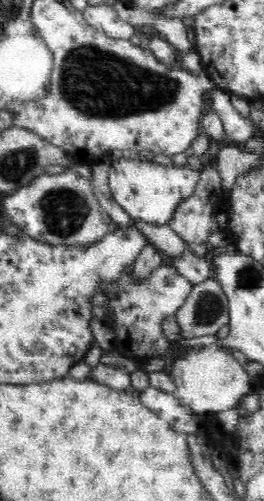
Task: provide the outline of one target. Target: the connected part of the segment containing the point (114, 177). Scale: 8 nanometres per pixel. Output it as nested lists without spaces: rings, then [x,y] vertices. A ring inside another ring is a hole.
[[[139,155],[133,158],[122,157],[109,170],[108,188],[111,189],[111,197],[131,215],[133,221],[143,221],[152,225],[167,225],[171,216],[175,214],[179,202],[189,198],[195,190],[195,184],[199,180],[199,171],[189,169],[189,167],[179,167],[177,165],[164,166],[153,161],[141,160]]]

